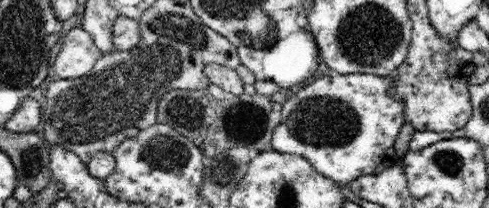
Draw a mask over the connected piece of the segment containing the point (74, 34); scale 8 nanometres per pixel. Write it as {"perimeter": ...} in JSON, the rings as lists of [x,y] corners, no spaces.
{"perimeter":[[[72,28],[63,38],[54,69],[60,79],[75,79],[85,76],[102,56],[101,51],[93,43],[91,35],[82,28]]]}

